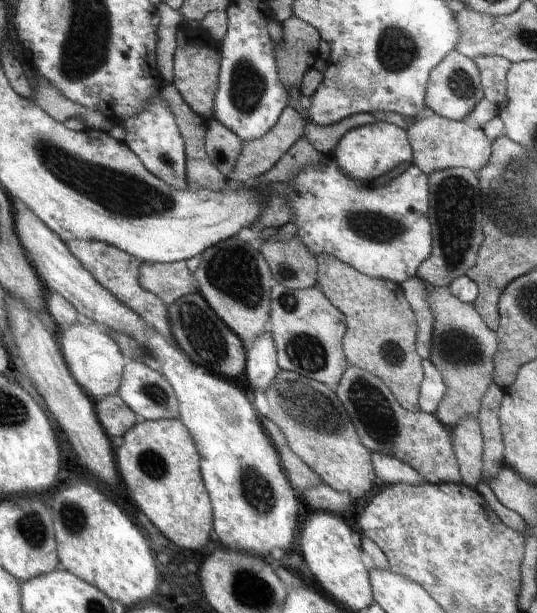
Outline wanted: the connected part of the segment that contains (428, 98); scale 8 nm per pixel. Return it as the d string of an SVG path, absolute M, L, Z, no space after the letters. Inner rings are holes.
M456 49L450 51L446 58L430 71L425 90L425 106L428 112L451 121L462 121L484 98L480 71L476 63Z

